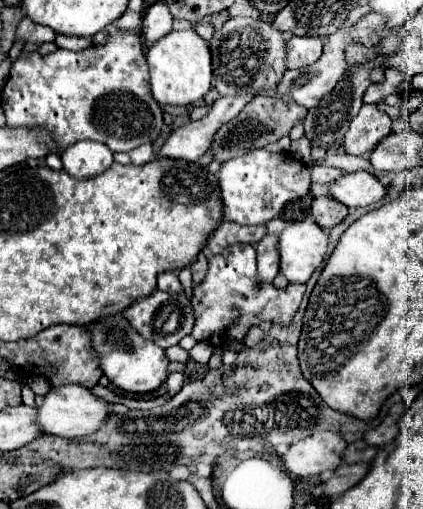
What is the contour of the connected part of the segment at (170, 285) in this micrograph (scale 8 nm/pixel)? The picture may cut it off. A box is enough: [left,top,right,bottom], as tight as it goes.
[158,272,182,292]

